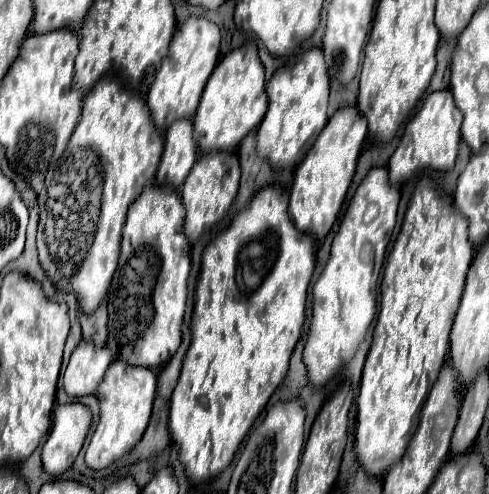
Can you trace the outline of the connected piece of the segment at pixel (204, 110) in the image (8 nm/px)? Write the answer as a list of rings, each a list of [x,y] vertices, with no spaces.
[[[243,45],[225,55],[211,73],[199,109],[193,117],[195,123],[193,139],[197,141],[201,153],[235,151],[241,139],[261,123],[265,111],[267,111],[267,95],[265,95],[263,65],[259,61],[257,47]]]

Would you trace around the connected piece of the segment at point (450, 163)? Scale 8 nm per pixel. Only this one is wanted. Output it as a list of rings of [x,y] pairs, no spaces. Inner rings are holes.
[[[449,89],[445,91],[433,91],[417,115],[407,123],[405,133],[395,149],[395,153],[389,159],[389,179],[393,185],[407,183],[413,173],[421,169],[435,169],[435,171],[451,171],[455,167],[455,159],[459,153],[459,141],[461,141],[461,121],[463,115],[457,109],[453,95]]]

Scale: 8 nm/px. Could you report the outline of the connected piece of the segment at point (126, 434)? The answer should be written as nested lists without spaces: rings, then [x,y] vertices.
[[[125,361],[111,363],[97,391],[101,415],[85,453],[85,463],[91,469],[105,469],[107,465],[127,455],[141,441],[151,417],[151,407],[155,399],[155,383],[157,383],[157,375],[153,369],[131,367]]]

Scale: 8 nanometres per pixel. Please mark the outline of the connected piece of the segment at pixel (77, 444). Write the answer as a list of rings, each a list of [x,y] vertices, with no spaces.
[[[81,403],[57,405],[53,411],[53,427],[43,445],[43,469],[49,475],[65,473],[79,455],[91,425],[91,411]]]

